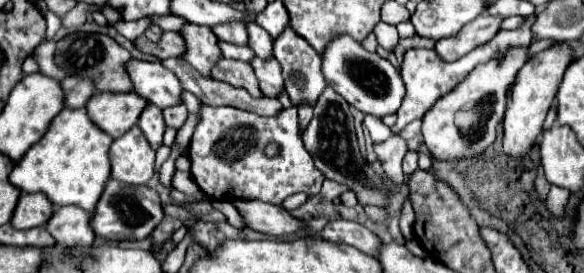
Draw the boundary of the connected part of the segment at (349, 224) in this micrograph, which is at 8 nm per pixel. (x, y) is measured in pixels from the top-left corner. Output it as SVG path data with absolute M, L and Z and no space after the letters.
M345 219L327 223L327 227L321 231L321 237L333 243L353 245L359 251L365 251L367 255L373 255L373 257L379 255L379 247L383 245L383 241L375 233L371 233L367 227Z

